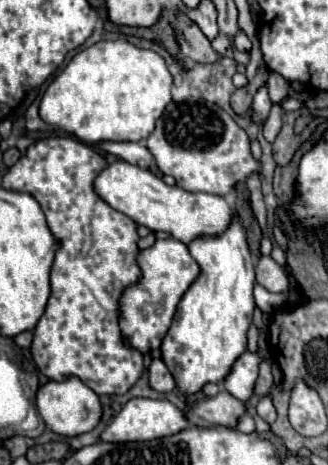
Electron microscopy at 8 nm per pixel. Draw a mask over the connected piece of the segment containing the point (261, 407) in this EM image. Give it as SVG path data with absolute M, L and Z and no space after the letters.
M261 398L259 400L259 404L257 404L257 414L265 420L265 422L269 422L269 424L273 424L275 422L275 418L277 418L277 412L275 412L275 406L273 406L273 402L271 402L271 398Z

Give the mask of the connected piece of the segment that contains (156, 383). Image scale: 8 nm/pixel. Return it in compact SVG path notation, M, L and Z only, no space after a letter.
M157 358L149 364L147 374L149 374L149 384L151 384L153 390L171 392L175 388L175 378L173 378L173 374L169 372L167 364L161 358Z

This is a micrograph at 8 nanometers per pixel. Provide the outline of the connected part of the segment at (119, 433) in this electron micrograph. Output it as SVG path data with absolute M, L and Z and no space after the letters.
M133 398L129 400L121 412L111 420L111 424L103 430L103 442L135 442L135 440L155 440L167 434L177 434L187 428L189 422L183 418L183 412L171 404L169 400L149 400L149 398Z

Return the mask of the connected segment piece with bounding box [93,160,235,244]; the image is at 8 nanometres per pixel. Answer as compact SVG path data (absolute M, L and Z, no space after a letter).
M115 160L107 168L103 168L93 180L93 190L111 208L123 212L133 222L147 226L153 232L167 232L183 244L189 244L191 240L203 234L223 232L231 224L231 218L235 214L235 210L221 196L205 192L187 192L179 186L167 186L151 170L139 168L125 160Z

